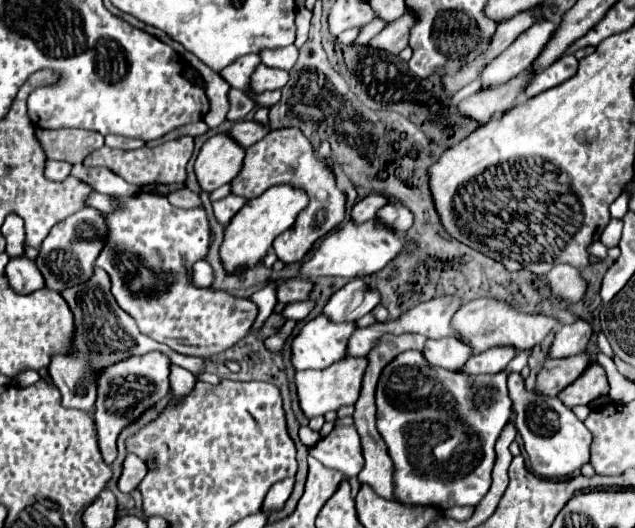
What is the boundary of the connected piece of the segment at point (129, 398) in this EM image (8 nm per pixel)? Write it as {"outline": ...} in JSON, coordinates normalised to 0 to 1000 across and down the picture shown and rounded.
{"outline":[[[239,665],[230,672],[217,672],[217,676],[205,676],[198,684],[189,684],[189,688],[161,703],[161,710],[154,718],[154,759],[151,759],[148,797],[151,797],[157,854],[161,854],[161,866],[170,881],[186,862],[183,831],[186,831],[189,816],[265,748],[268,691],[271,688],[268,688],[265,672],[258,672],[252,665]]]}

